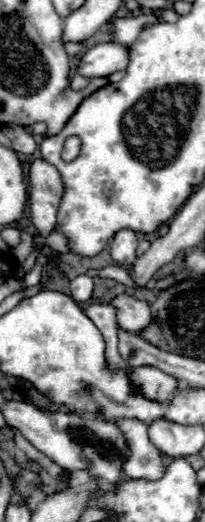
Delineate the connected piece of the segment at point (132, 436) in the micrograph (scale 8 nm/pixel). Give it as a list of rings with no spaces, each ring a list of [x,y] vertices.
[[[120,421],[120,429],[124,429],[124,437],[128,437],[128,447],[132,449],[132,457],[128,457],[128,465],[124,465],[124,473],[130,479],[158,481],[164,477],[162,453],[148,439],[148,425],[140,421]]]

